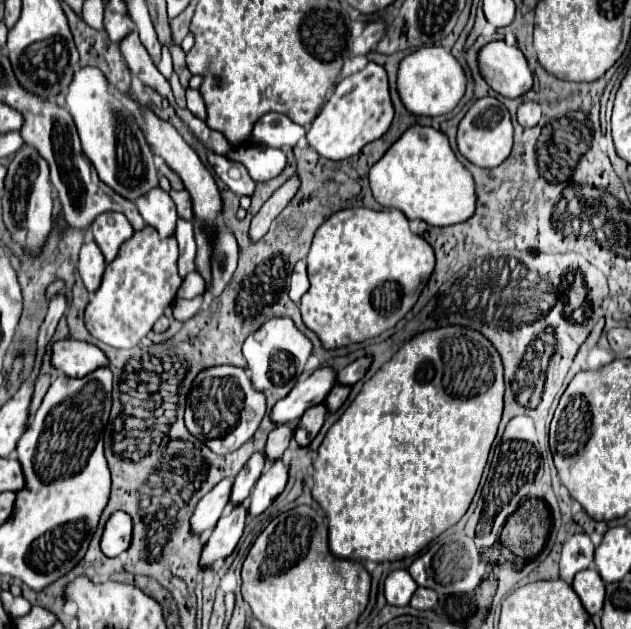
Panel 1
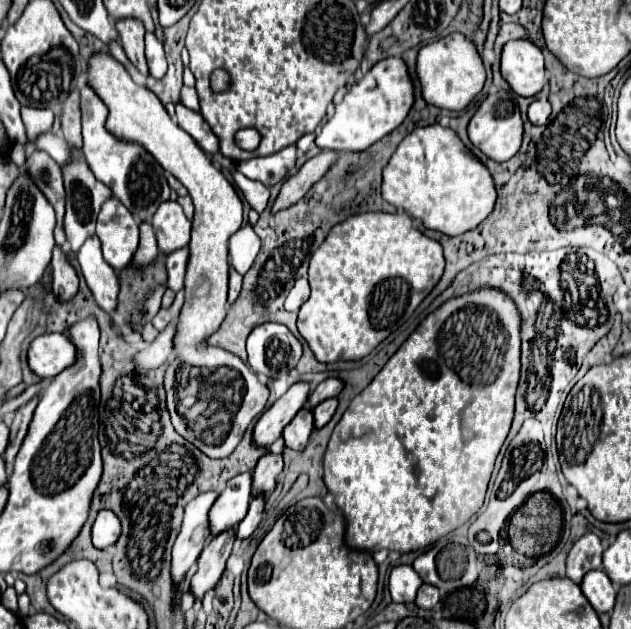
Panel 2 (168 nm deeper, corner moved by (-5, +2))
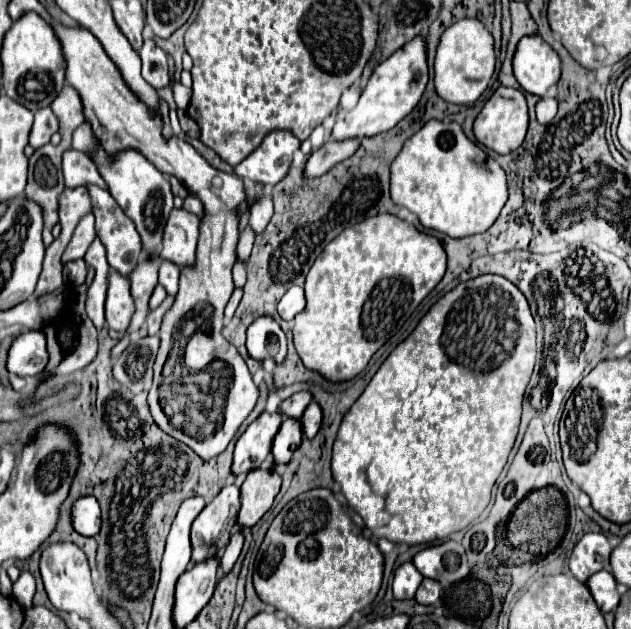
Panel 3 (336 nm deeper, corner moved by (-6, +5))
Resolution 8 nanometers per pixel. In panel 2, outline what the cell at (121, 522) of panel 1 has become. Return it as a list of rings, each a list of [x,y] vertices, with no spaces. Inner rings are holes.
[[[98,511],[92,525],[92,543],[98,549],[106,549],[120,537],[120,519],[112,511]]]

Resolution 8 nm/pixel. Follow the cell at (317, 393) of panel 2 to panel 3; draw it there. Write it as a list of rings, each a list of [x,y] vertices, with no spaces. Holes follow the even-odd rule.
[[[303,390],[303,392],[293,394],[293,396],[287,398],[285,402],[281,402],[279,410],[281,410],[283,414],[299,420],[299,416],[303,416],[303,412],[305,412],[305,408],[311,404],[311,400],[313,400],[313,394],[307,392],[307,390]]]

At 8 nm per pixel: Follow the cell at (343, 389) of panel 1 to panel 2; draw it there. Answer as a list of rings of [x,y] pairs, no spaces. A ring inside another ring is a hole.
[[[326,399],[326,401],[322,401],[320,405],[316,405],[316,407],[314,407],[314,413],[312,413],[312,415],[314,415],[314,427],[316,427],[316,429],[324,427],[324,425],[332,419],[336,407],[338,407],[338,401],[336,401],[336,399]]]

